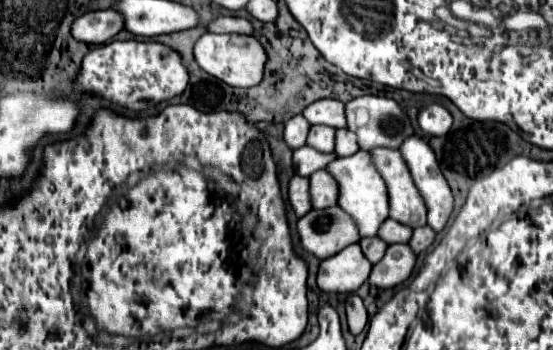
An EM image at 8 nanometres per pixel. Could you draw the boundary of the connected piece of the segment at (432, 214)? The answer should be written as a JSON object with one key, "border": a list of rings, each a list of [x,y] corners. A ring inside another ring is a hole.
{"border":[[[412,135],[400,147],[400,153],[402,153],[404,161],[408,163],[414,183],[426,201],[428,225],[434,231],[442,231],[452,215],[454,197],[452,197],[452,191],[450,191],[438,163],[436,163],[434,151],[422,137]]]}

